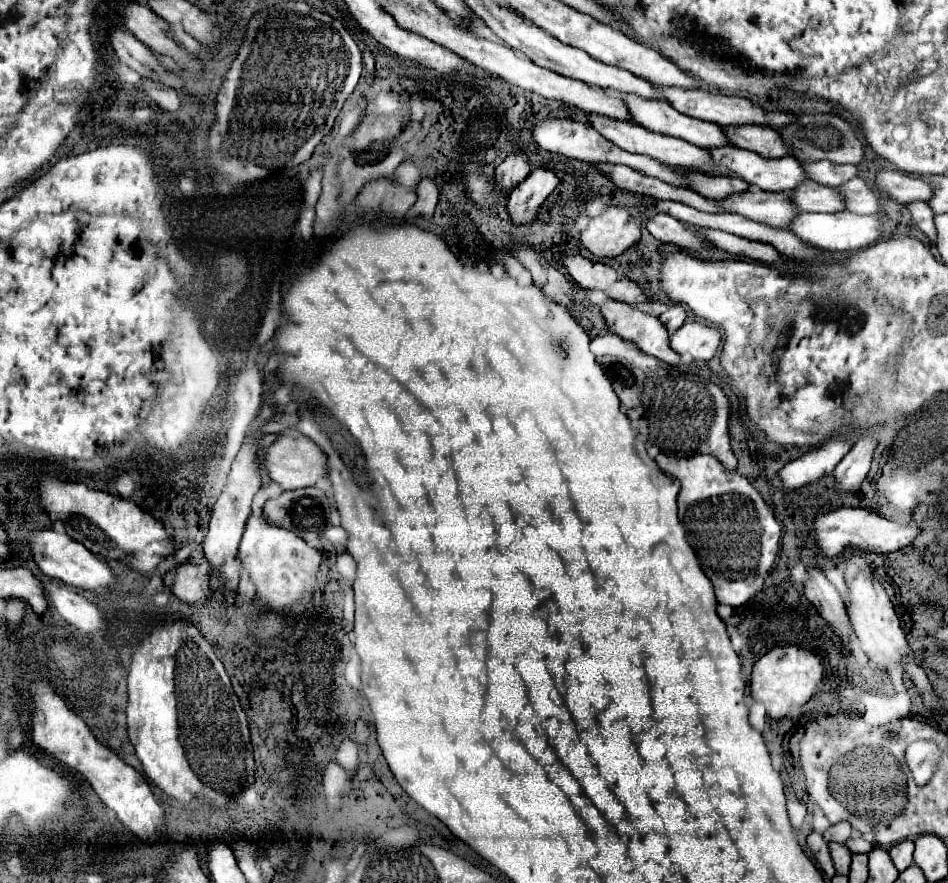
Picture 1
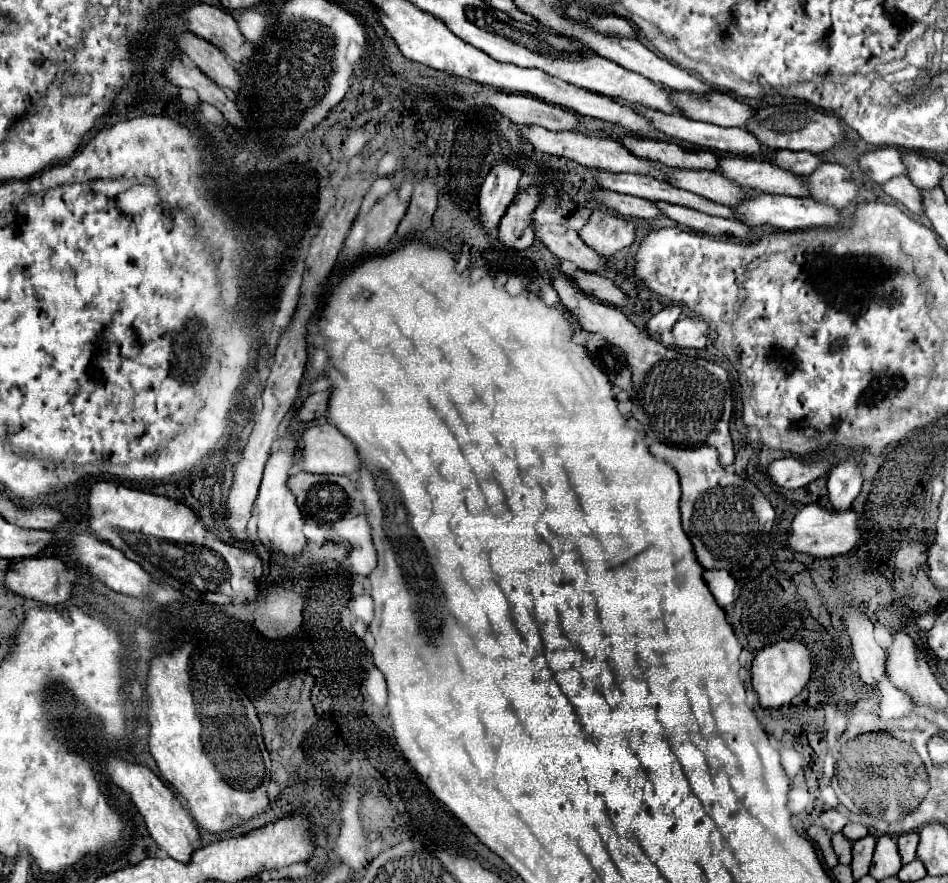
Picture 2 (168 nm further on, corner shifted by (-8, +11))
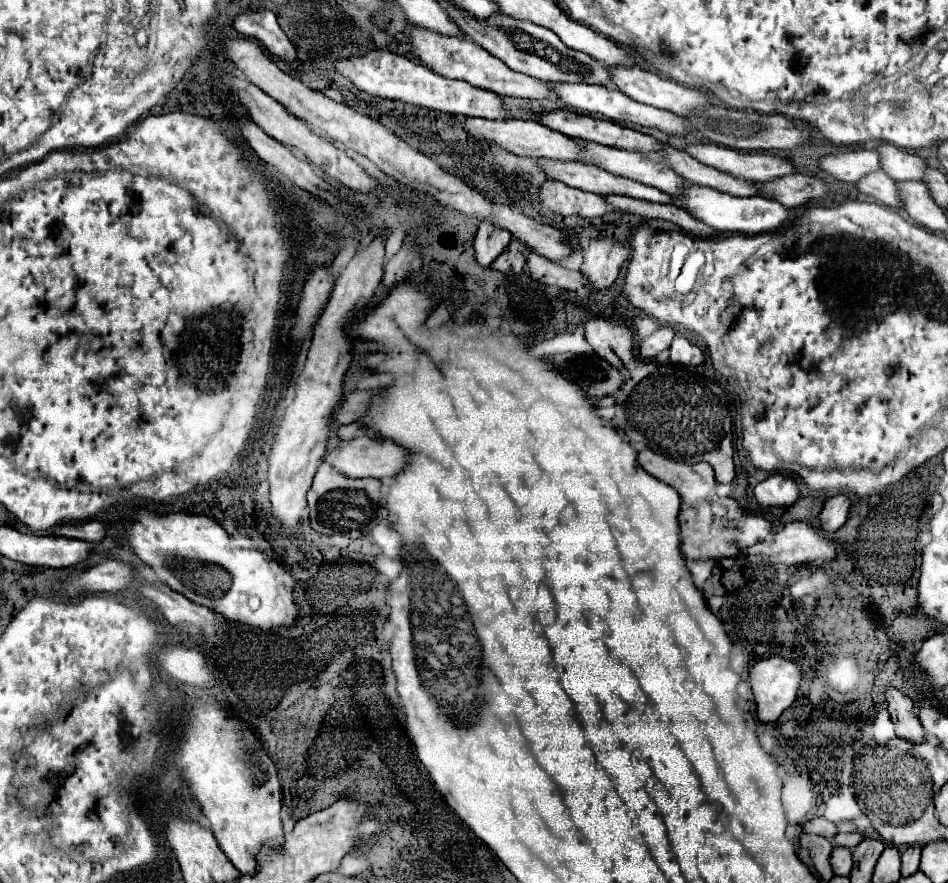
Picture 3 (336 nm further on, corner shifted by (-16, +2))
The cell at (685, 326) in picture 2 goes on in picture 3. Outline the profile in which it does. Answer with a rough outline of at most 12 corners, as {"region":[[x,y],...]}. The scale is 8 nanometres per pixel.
{"region":[[684,337],[670,345],[672,363],[700,365],[704,353]]}

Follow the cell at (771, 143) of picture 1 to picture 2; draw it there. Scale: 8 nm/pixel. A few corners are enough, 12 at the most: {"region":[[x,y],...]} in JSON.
{"region":[[672,90],[684,116],[748,128],[756,110],[722,92]]}

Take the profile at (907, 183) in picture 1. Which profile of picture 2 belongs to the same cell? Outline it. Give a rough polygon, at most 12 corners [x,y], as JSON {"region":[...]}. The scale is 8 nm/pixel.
{"region":[[880,148],[860,158],[876,184],[908,174],[898,148]]}

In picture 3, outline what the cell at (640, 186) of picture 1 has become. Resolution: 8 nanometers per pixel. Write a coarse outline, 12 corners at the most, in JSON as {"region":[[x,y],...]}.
{"region":[[466,117],[470,137],[514,155],[578,161],[580,147],[532,119]]}

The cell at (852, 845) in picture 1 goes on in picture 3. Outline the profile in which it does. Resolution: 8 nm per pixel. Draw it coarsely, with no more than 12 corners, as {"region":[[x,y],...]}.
{"region":[[836,833],[834,845],[856,847],[860,833]]}

